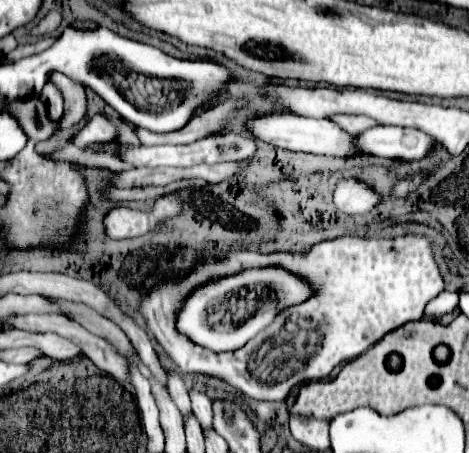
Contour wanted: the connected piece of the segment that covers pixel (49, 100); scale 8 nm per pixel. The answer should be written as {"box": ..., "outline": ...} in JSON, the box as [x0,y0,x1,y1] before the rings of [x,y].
{"box":[40,81,64,121],"outline":[[[48,81],[48,83],[44,85],[44,89],[42,89],[42,93],[40,93],[40,99],[44,101],[44,105],[46,105],[46,109],[48,109],[48,117],[50,117],[52,121],[56,121],[56,119],[62,117],[62,113],[64,113],[64,97],[62,97],[60,89],[58,89],[52,81]]]}

